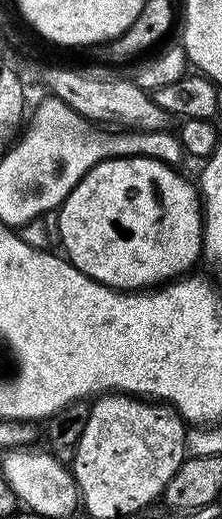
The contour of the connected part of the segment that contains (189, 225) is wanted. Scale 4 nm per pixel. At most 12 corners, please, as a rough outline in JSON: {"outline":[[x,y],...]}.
{"outline":[[110,157],[55,213],[64,256],[141,291],[203,253],[203,202],[164,161]]}

